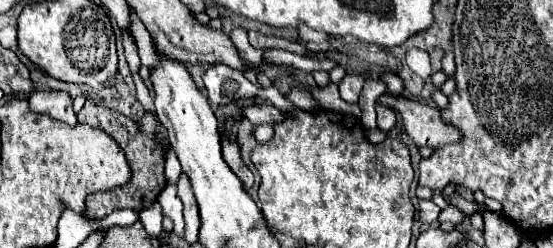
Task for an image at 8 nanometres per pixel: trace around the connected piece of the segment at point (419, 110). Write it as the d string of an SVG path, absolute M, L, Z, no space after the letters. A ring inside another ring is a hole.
M382 94L378 102L398 110L404 120L404 128L408 136L420 148L442 148L448 144L456 144L462 140L462 132L450 124L442 122L442 114L438 108L430 108L418 100L396 98L392 94Z

